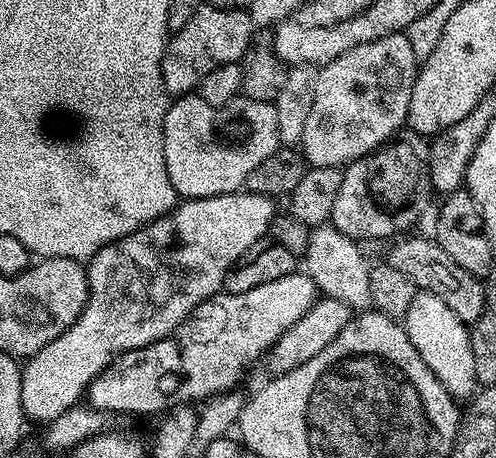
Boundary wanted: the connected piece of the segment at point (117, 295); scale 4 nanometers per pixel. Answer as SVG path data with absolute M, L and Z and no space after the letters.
M238 191L235 193L224 193L218 197L195 197L192 199L182 200L175 208L154 221L148 221L142 229L136 233L127 235L121 241L111 243L107 247L100 249L94 257L88 258L87 272L89 274L89 298L83 307L83 311L79 315L79 319L75 319L75 323L71 323L71 327L67 331L63 331L63 335L59 335L59 339L51 339L51 343L47 343L47 347L40 349L34 357L28 358L24 362L21 370L21 382L23 383L23 411L26 418L30 422L42 421L48 423L59 419L59 415L63 415L63 411L72 409L86 396L89 384L94 381L100 373L103 372L109 364L120 357L122 353L127 351L135 351L147 347L151 343L155 343L159 339L163 339L167 335L171 335L175 331L175 327L179 327L179 323L183 323L191 315L191 311L195 311L195 307L199 307L199 303L203 303L209 297L222 292L225 276L229 268L233 266L233 262L237 261L243 251L247 251L247 247L251 247L256 241L262 240L268 234L270 227L273 225L275 216L274 198L267 195L259 195L258 193L250 193L248 191Z

